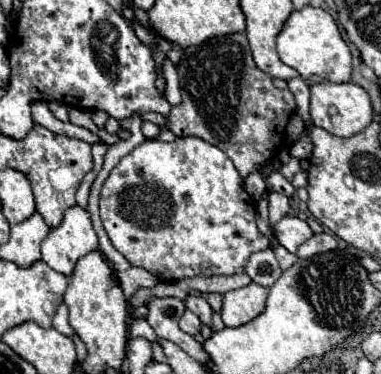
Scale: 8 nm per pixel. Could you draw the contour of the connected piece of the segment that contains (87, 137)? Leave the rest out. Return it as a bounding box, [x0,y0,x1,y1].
[32,101,104,145]

